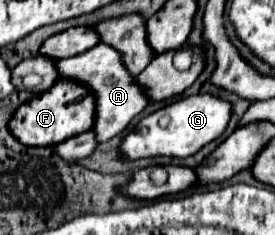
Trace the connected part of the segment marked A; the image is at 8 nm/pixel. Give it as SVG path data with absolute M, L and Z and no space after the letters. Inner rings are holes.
M101 42L83 54L59 60L57 68L63 78L79 80L95 92L97 114L95 114L93 130L95 130L99 142L105 142L105 140L117 136L119 132L123 132L131 124L131 120L151 104L147 90L141 84L137 84L135 76L131 76L127 72L127 66L123 64L123 56L119 56L119 52L115 52L115 48L111 48L109 44Z

